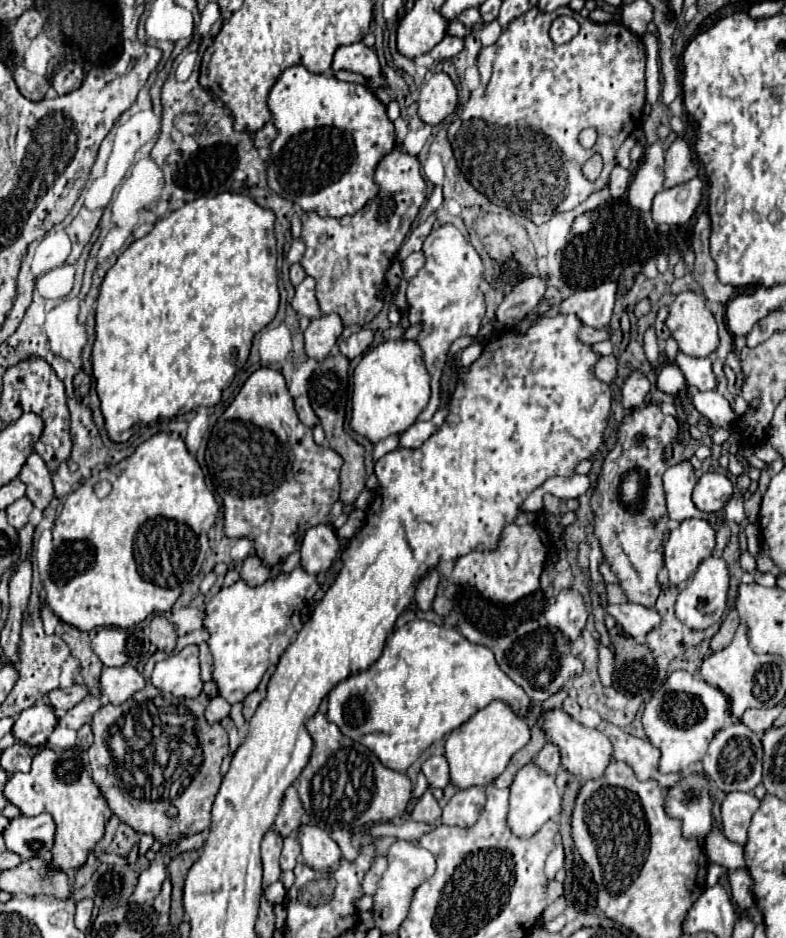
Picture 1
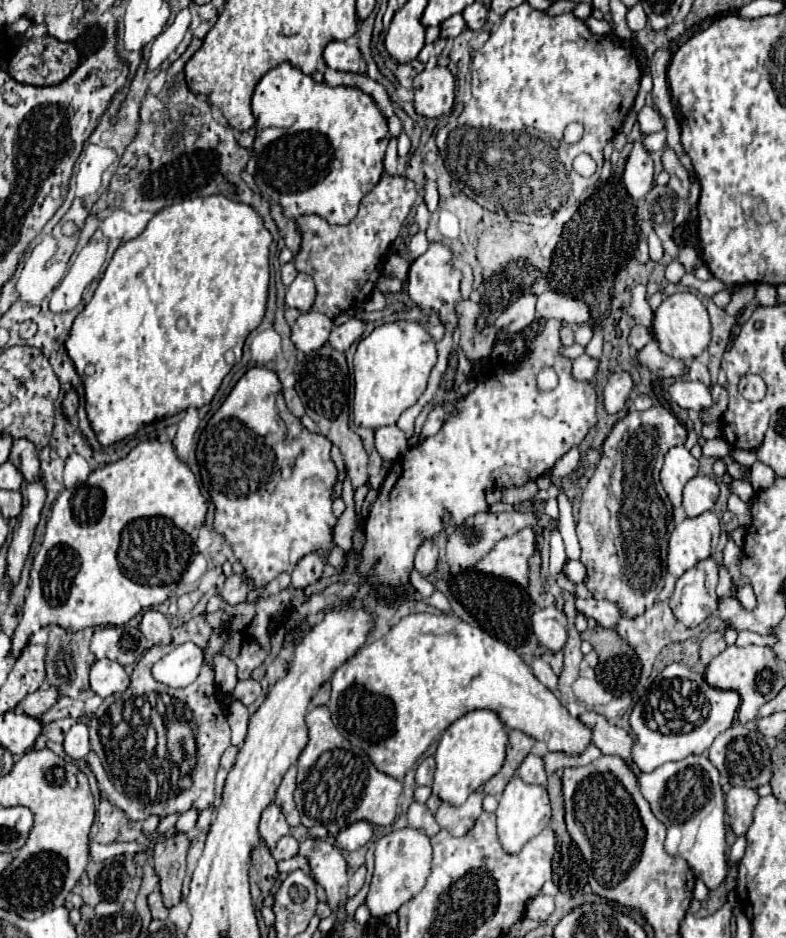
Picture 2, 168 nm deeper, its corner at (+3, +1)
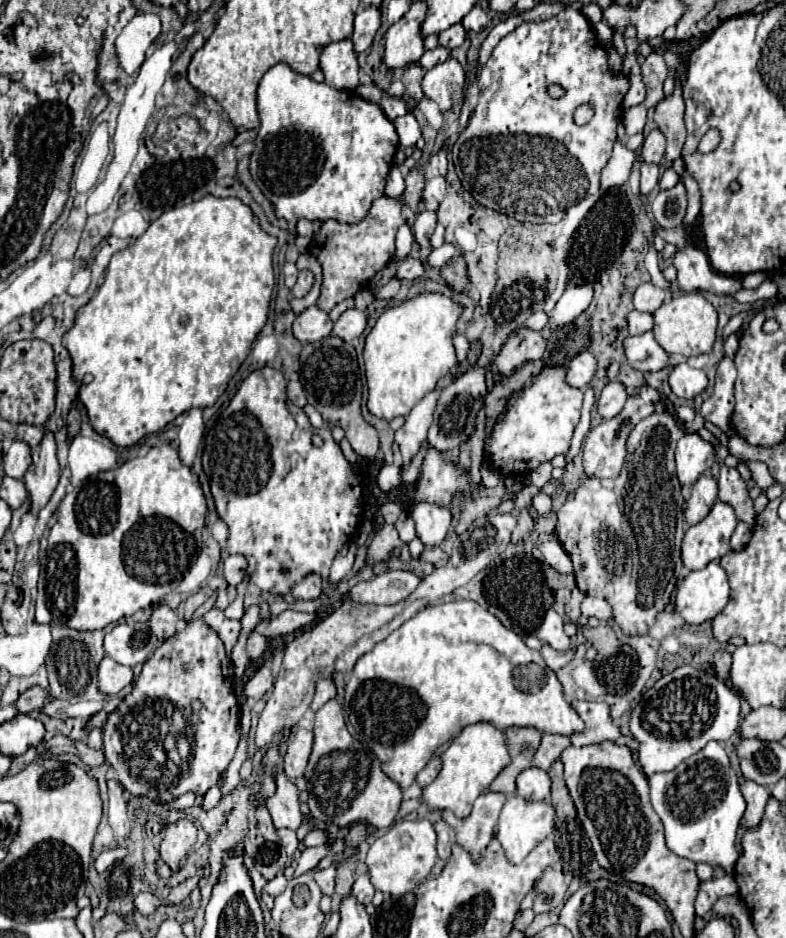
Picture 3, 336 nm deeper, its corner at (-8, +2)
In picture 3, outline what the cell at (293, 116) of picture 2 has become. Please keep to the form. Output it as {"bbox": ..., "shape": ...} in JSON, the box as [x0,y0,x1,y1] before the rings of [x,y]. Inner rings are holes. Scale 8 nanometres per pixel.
{"bbox":[251,63,399,223],"shape":[[[279,63],[275,67],[271,67],[261,83],[259,83],[259,89],[257,89],[257,111],[259,111],[259,119],[261,119],[261,127],[259,127],[259,135],[255,139],[255,151],[251,155],[251,175],[257,183],[257,187],[263,191],[263,195],[275,205],[275,213],[277,217],[283,217],[287,221],[299,221],[301,217],[305,219],[319,219],[319,221],[325,221],[325,219],[335,219],[339,223],[359,223],[365,219],[365,215],[369,213],[369,207],[371,203],[383,195],[385,191],[385,181],[387,181],[387,175],[389,175],[389,169],[393,167],[393,157],[395,157],[395,151],[399,147],[399,139],[397,139],[397,133],[395,133],[395,127],[393,123],[385,117],[385,113],[381,111],[381,107],[377,103],[371,103],[371,101],[365,101],[361,99],[357,93],[347,93],[347,91],[339,91],[339,89],[331,89],[327,83],[317,83],[313,81],[311,77],[307,75],[301,75],[297,73],[295,69],[291,69],[291,65],[287,63]]]}

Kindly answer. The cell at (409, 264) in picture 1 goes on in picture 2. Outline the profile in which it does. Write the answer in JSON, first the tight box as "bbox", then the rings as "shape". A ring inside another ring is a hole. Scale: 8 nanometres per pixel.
{"bbox":[406,232,428,262],"shape":[[[416,232],[416,234],[408,240],[406,250],[408,250],[408,260],[410,260],[410,262],[414,262],[418,256],[422,256],[422,254],[428,250],[426,234],[424,234],[424,232]]]}

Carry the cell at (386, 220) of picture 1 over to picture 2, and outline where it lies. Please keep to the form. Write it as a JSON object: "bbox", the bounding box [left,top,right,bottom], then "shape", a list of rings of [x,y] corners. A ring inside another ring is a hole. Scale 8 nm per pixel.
{"bbox":[294,174,414,318],"shape":[[[384,174],[374,190],[362,198],[360,210],[348,226],[330,226],[320,216],[302,216],[296,220],[302,232],[302,246],[294,258],[294,266],[298,272],[306,272],[314,278],[316,298],[312,310],[334,318],[338,312],[344,312],[370,298],[378,282],[382,262],[386,262],[392,242],[398,238],[414,200],[414,182],[404,176]]]}

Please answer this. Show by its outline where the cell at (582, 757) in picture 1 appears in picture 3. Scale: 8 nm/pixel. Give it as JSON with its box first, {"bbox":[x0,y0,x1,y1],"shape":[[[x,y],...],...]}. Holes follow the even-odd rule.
{"bbox":[343,599,585,789],"shape":[[[465,599],[421,609],[387,639],[377,643],[373,651],[365,653],[357,661],[345,685],[343,709],[353,733],[379,757],[381,769],[395,783],[399,783],[401,789],[407,789],[415,781],[417,773],[423,769],[423,765],[427,765],[439,745],[447,743],[451,737],[457,737],[459,731],[471,723],[491,721],[499,729],[513,725],[535,727],[541,733],[565,737],[583,733],[585,729],[583,719],[563,699],[561,683],[545,665],[543,655],[529,649],[515,631],[505,629],[501,621],[481,605]],[[531,665],[539,673],[527,673],[531,671]],[[521,669],[525,669],[525,673],[521,673]]]}

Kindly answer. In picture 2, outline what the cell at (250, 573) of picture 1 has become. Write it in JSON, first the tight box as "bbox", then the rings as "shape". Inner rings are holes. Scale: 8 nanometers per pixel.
{"bbox":[220,576,248,606],"shape":[[[230,576],[230,578],[226,578],[226,584],[220,590],[222,600],[226,604],[230,604],[230,606],[236,606],[236,604],[244,602],[246,594],[248,594],[248,582],[242,576]]]}

